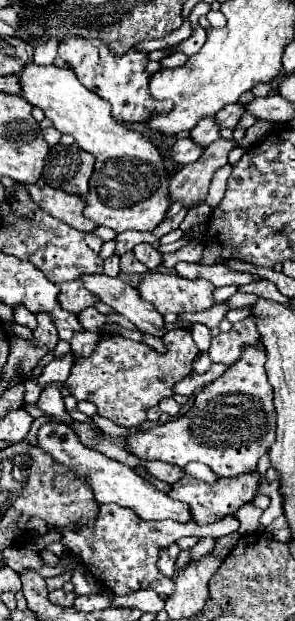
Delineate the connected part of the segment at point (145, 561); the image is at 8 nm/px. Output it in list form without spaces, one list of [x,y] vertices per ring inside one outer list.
[[[101,504],[99,518],[97,518],[93,530],[85,528],[85,526],[75,526],[75,528],[63,528],[57,532],[63,534],[61,542],[73,554],[81,556],[85,568],[89,568],[91,574],[97,580],[101,580],[109,590],[113,590],[117,596],[133,594],[139,590],[155,590],[157,594],[169,596],[173,592],[173,580],[165,578],[157,570],[159,554],[183,536],[219,538],[219,536],[237,532],[237,528],[239,528],[239,520],[233,514],[223,516],[221,520],[217,520],[213,524],[197,526],[193,520],[185,522],[185,524],[171,519],[145,521],[141,520],[131,508],[123,508],[117,504]]]

